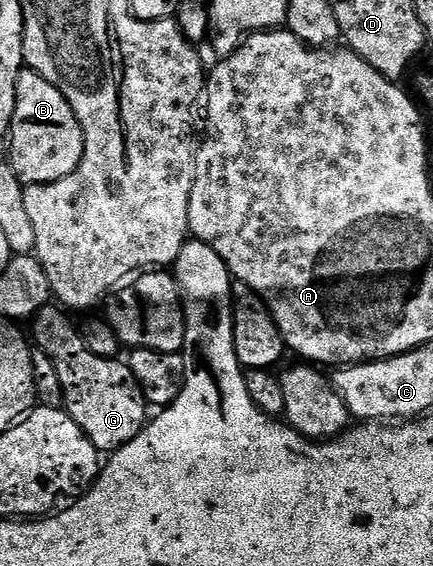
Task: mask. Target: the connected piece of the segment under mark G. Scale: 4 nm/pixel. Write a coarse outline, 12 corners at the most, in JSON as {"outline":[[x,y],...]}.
{"outline":[[60,307],[37,313],[39,352],[66,411],[101,454],[141,433],[150,406],[120,359],[88,349]]}

